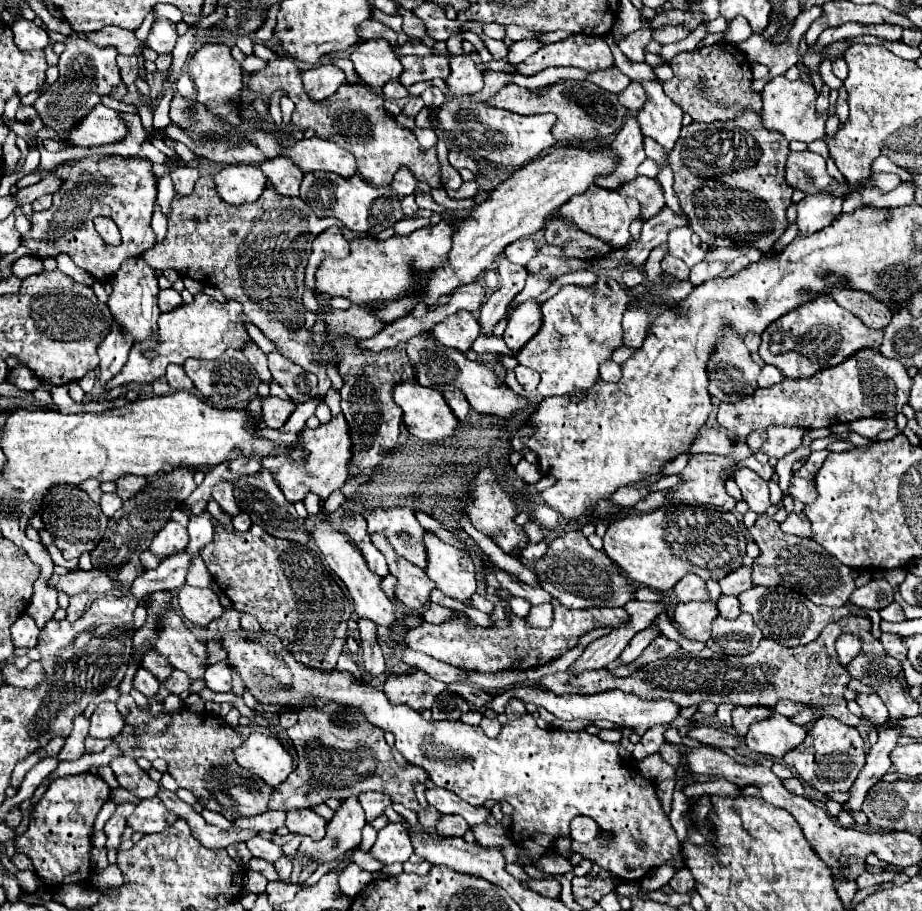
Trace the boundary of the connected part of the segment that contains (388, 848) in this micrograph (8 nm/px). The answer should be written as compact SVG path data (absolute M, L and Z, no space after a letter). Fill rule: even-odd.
M388 823L384 829L378 831L378 839L370 849L372 857L378 861L392 865L392 863L404 863L414 853L412 841L408 837L408 831L400 823Z

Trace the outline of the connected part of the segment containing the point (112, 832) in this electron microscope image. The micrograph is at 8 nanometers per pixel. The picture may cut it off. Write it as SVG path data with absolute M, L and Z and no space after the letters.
M122 803L116 807L116 813L108 819L108 823L104 827L104 833L108 837L108 841L106 841L108 849L118 851L118 847L122 843L122 833L126 829L126 819L128 819L128 815L132 815L132 811L134 811L134 803Z

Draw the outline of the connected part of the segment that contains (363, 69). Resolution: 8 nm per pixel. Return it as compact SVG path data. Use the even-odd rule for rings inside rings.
M370 39L360 43L350 55L356 75L368 87L384 87L390 79L398 79L402 65L386 39Z

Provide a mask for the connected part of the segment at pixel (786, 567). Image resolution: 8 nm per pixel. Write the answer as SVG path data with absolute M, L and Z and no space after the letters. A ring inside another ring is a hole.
M766 513L758 517L756 525L748 529L748 537L760 547L760 555L752 565L752 583L762 587L778 587L784 585L796 593L802 593L816 605L828 607L844 607L848 603L850 593L856 589L854 579L858 571L846 565L840 565L834 557L828 557L824 549L814 539L786 535L780 531L780 525L768 517Z

